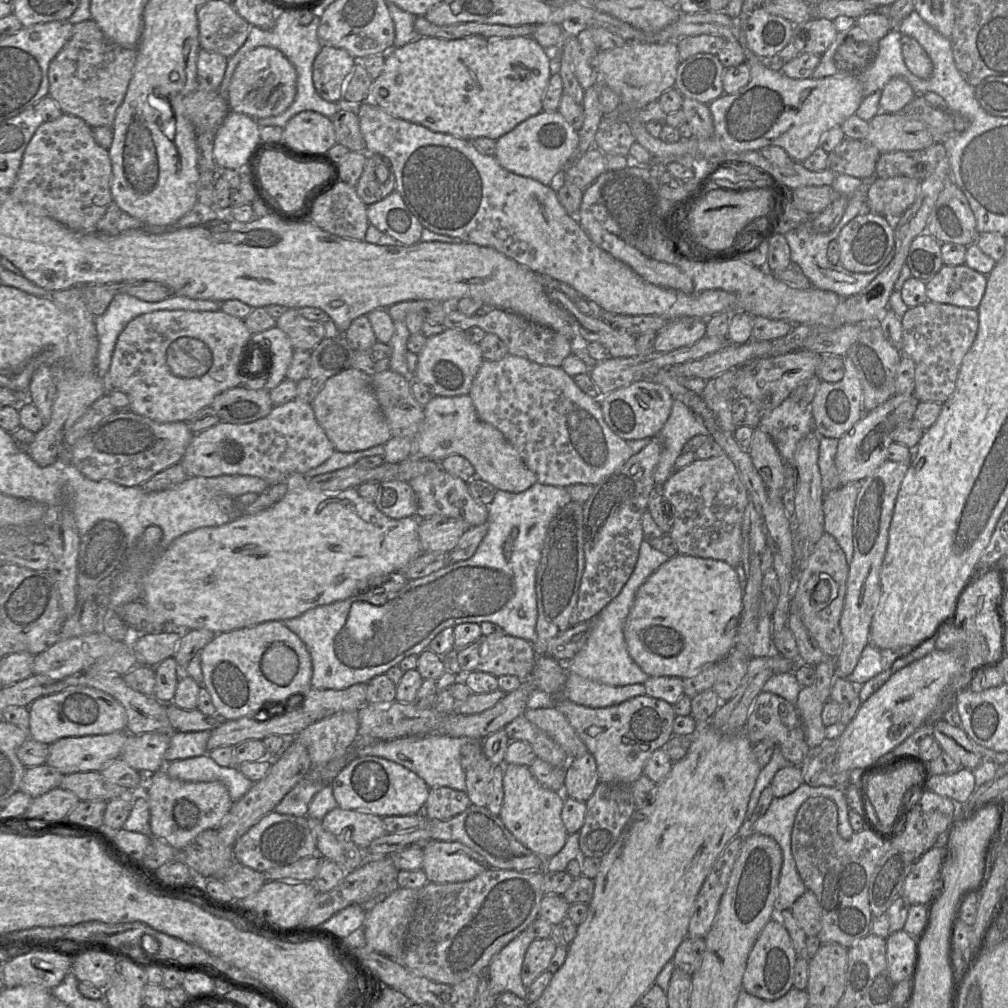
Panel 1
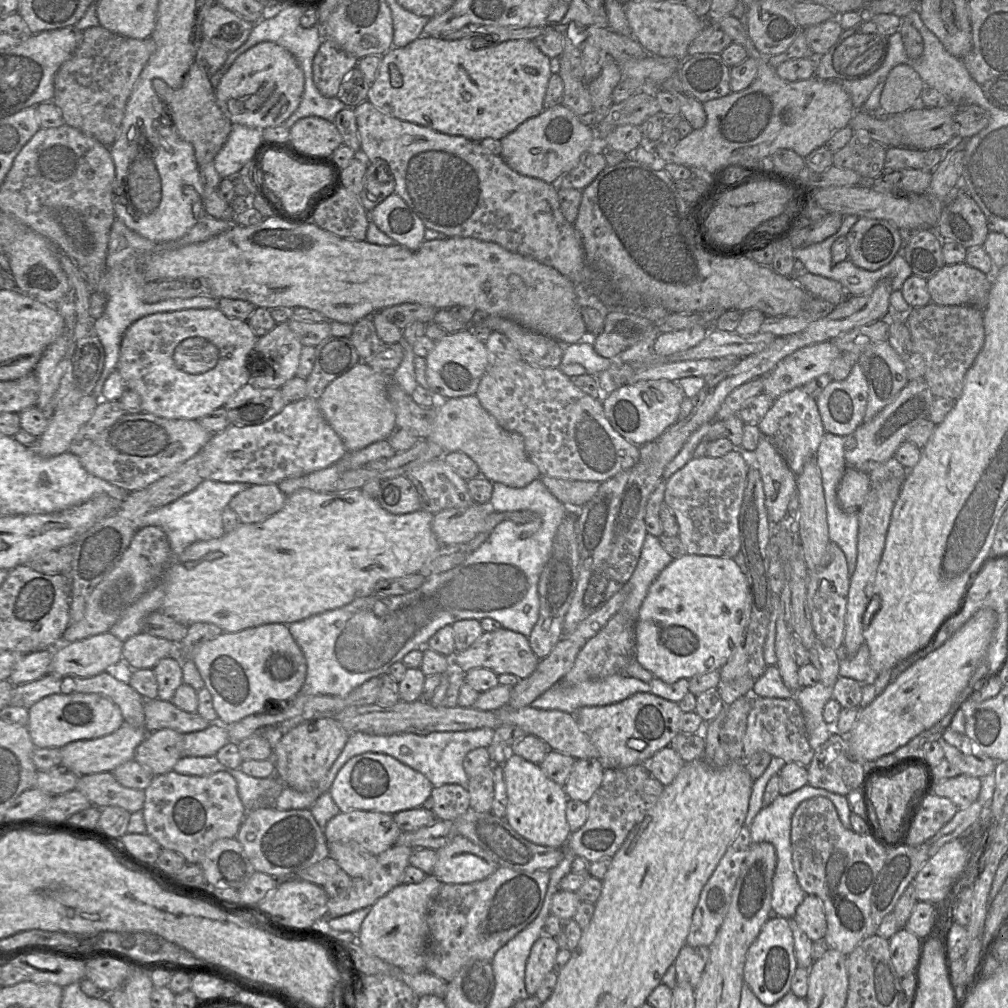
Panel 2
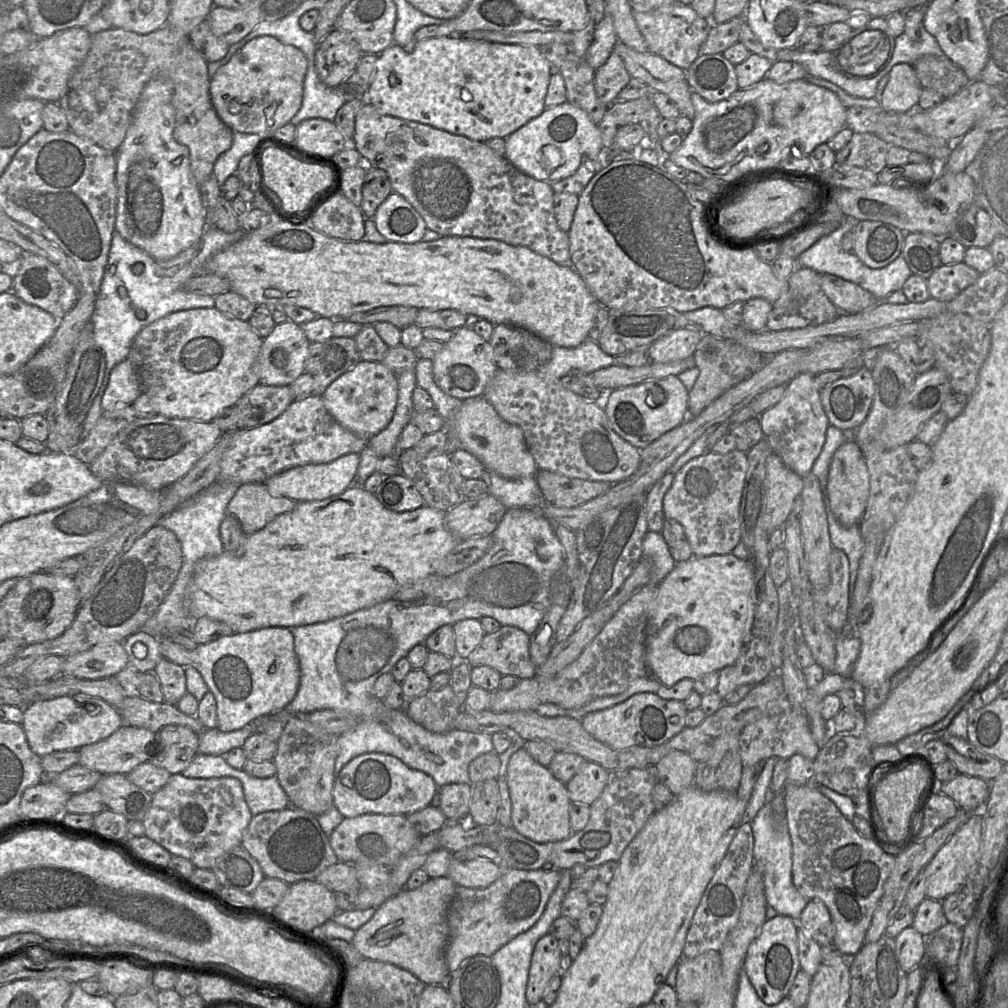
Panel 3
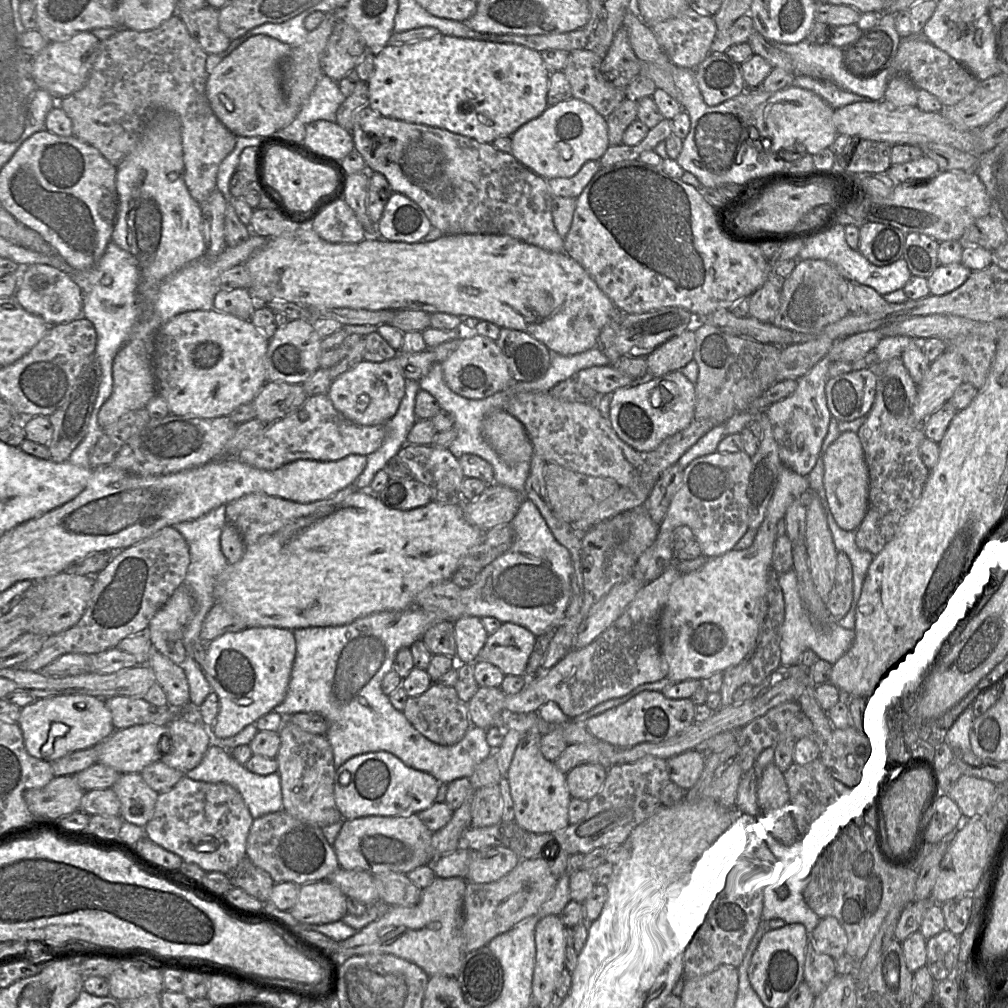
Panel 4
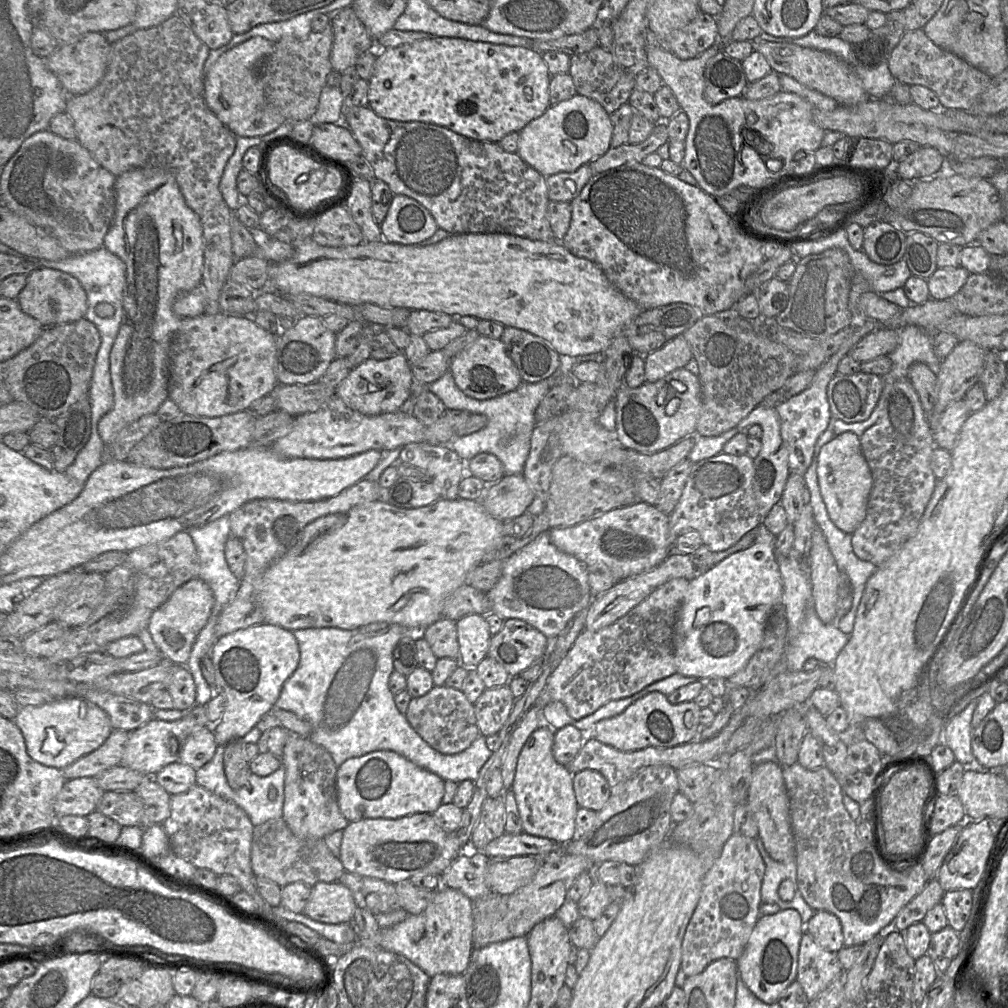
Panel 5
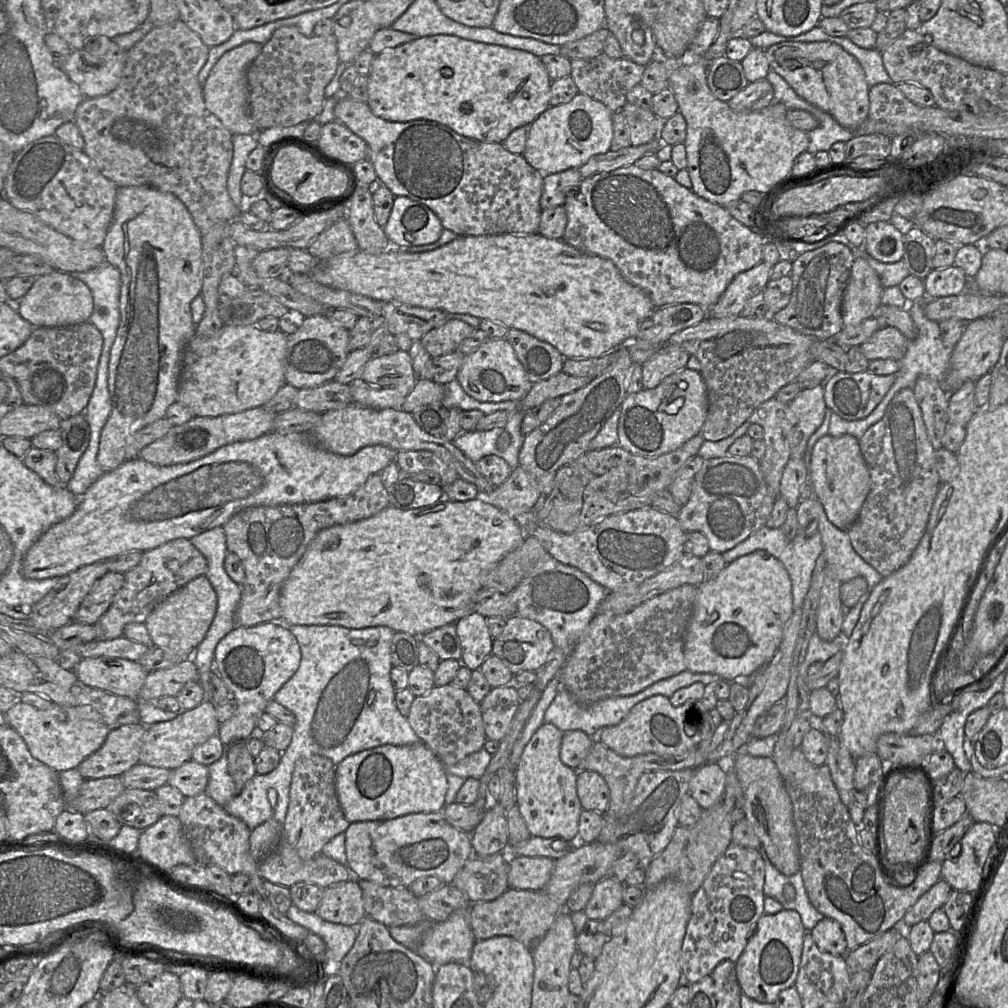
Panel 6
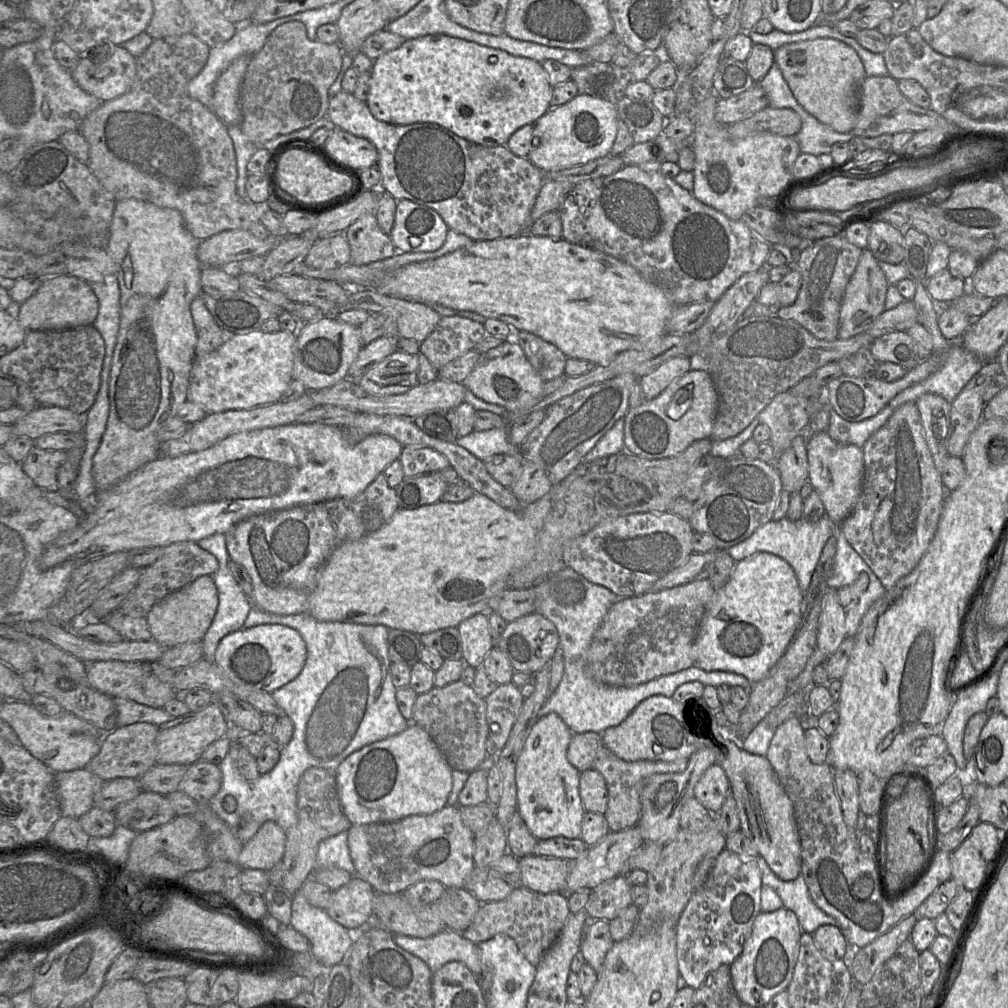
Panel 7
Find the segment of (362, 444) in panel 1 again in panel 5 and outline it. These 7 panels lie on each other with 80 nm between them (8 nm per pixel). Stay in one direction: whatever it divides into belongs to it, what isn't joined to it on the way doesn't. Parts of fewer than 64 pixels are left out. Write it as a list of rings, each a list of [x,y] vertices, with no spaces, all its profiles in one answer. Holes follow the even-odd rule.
[[[403,352],[392,358],[376,360],[369,358],[351,370],[349,375],[335,388],[335,396],[351,409],[368,416],[393,413],[402,407],[413,393],[415,380],[410,364]]]

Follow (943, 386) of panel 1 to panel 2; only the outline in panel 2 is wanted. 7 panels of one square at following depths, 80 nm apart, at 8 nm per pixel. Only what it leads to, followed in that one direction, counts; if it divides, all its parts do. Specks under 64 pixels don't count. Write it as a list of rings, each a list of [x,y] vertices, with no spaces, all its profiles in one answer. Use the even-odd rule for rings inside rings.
[[[930,302],[911,308],[905,315],[914,353],[920,353],[926,364],[923,378],[935,398],[956,400],[963,389],[965,374],[985,341],[983,311],[972,305],[940,305]]]

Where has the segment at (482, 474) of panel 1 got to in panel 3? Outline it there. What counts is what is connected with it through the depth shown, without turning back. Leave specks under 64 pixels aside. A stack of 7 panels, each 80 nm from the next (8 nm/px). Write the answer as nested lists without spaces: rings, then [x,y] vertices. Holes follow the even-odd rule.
[[[483,396],[463,400],[454,417],[454,424],[462,448],[475,455],[484,464],[488,473],[496,472],[508,479],[522,479],[536,476],[539,471],[522,428],[501,418],[493,405]]]

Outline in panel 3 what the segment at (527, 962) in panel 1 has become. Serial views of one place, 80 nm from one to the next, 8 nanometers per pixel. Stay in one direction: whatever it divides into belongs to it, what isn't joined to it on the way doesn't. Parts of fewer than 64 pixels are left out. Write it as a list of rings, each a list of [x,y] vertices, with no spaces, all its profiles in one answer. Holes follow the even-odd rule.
[[[550,933],[537,941],[532,952],[526,986],[528,1004],[542,1000],[551,978],[557,974],[561,956],[558,939]]]

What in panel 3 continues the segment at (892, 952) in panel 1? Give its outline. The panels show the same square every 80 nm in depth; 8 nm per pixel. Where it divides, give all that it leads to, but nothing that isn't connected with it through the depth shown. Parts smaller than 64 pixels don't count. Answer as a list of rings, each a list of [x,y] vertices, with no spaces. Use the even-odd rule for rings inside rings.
[[[912,926],[905,928],[895,937],[897,955],[902,969],[909,973],[919,967],[926,954],[926,938]]]

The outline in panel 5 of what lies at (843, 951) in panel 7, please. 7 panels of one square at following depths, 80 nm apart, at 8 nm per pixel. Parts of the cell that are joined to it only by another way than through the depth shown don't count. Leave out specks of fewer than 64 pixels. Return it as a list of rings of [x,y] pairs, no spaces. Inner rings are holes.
[[[816,911],[805,924],[805,933],[826,951],[837,953],[844,947],[841,923],[834,914],[827,911]]]

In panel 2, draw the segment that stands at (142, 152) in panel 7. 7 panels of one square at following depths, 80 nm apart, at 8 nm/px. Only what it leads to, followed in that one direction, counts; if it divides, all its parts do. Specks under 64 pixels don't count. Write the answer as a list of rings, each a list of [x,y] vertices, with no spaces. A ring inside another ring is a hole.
[[[101,25],[87,28],[82,35],[74,54],[55,74],[52,102],[60,110],[65,124],[111,146],[119,135],[133,86],[156,50],[156,44],[151,36],[145,39],[130,38]],[[194,62],[185,74],[180,88],[174,90],[161,79],[153,80],[153,88],[167,105],[178,135],[192,144],[198,166],[213,162],[228,139],[232,123],[216,102],[215,91],[209,75]]]

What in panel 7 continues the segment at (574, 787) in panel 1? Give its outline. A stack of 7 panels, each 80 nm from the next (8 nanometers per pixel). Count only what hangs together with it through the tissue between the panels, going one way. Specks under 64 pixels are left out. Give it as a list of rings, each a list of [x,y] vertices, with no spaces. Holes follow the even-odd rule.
[[[596,770],[580,772],[579,794],[585,811],[604,814],[608,791],[604,777]]]

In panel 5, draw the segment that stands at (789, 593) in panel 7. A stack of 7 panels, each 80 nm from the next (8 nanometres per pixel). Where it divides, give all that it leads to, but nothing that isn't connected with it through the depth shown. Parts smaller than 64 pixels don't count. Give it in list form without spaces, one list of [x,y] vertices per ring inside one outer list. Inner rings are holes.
[[[761,524],[759,526],[759,535],[752,546],[745,550],[731,554],[707,571],[698,574],[696,577],[689,580],[689,586],[674,627],[673,650],[674,661],[677,669],[676,673],[685,676],[696,676],[699,678],[722,677],[727,679],[739,671],[741,668],[743,668],[752,657],[752,655],[757,651],[762,642],[763,633],[768,617],[771,614],[772,610],[777,605],[782,603],[783,598],[782,577],[780,574],[779,564],[776,561],[775,556],[775,539],[776,537],[763,524]]]

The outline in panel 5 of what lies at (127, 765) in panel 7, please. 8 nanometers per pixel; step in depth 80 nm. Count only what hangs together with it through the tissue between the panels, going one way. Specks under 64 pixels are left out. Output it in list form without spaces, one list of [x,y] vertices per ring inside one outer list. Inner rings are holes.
[[[113,730],[99,748],[62,769],[66,781],[74,778],[94,778],[120,765],[128,737],[129,733],[126,731]]]

